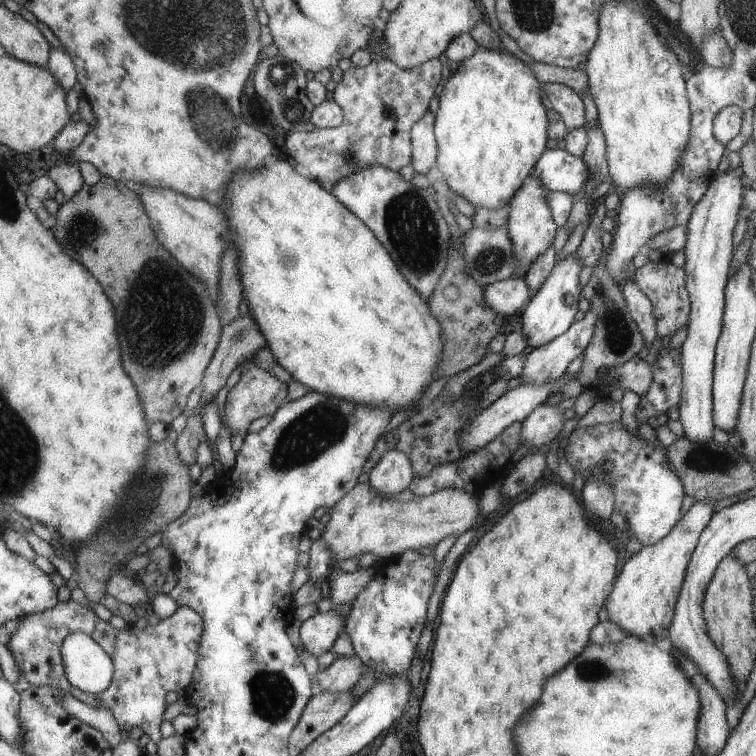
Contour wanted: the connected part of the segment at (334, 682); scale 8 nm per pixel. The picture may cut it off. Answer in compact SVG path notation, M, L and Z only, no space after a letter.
M337 656L331 667L312 676L312 686L315 693L348 691L356 685L366 670L366 664L358 656Z

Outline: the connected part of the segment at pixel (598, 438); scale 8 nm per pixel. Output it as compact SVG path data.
M620 421L596 424L588 428L578 426L565 444L567 447L563 450L563 458L569 461L570 467L582 476L585 484L597 471L605 475L607 486L613 495L614 511L624 516L630 526L631 534L641 545L652 545L664 539L679 523L686 488L667 457L667 448L661 444L652 445L650 441L643 439L636 432L628 432Z

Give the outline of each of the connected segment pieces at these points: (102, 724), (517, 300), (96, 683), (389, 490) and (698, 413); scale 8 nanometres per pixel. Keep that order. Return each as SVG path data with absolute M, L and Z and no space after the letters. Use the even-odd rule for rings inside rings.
M65 692L65 708L71 716L77 717L81 722L98 729L114 749L124 738L125 732L119 728L116 718L106 705L92 707L79 702L68 692Z
M511 277L485 288L487 304L498 313L513 315L531 300L531 291L524 277Z
M84 632L73 633L69 637L68 645L64 646L64 657L68 660L70 679L74 682L74 688L96 695L106 691L115 673L114 662L108 654Z
M390 450L371 469L368 484L385 498L396 497L409 488L414 471L406 452Z
M740 168L718 176L708 191L703 195L702 200L696 204L691 213L690 221L687 223L688 239L684 251L686 253L686 291L691 298L690 322L687 325L688 336L679 352L682 360L682 399L679 403L680 421L685 429L685 437L692 442L706 443L713 439L714 421L714 369L715 369L715 349L718 347L719 337L723 335L723 315L726 311L726 287L727 279L734 247L734 228L737 223L742 199L742 184Z

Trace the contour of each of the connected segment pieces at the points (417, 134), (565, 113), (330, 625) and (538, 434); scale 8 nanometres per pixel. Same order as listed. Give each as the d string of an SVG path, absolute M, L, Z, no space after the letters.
M428 110L411 128L411 145L414 171L426 175L437 160L437 141L435 138L435 114Z
M546 83L543 88L552 109L562 118L568 132L586 126L586 112L578 93L561 83Z
M335 608L308 618L300 630L304 649L316 658L329 652L339 634L347 628L347 622L346 616Z
M545 402L535 409L528 416L528 419L525 419L522 426L523 440L526 445L528 445L532 450L537 449L543 444L552 444L555 441L555 438L558 436L559 432L564 427L564 424L570 415L569 412L562 412L556 408L555 404Z

